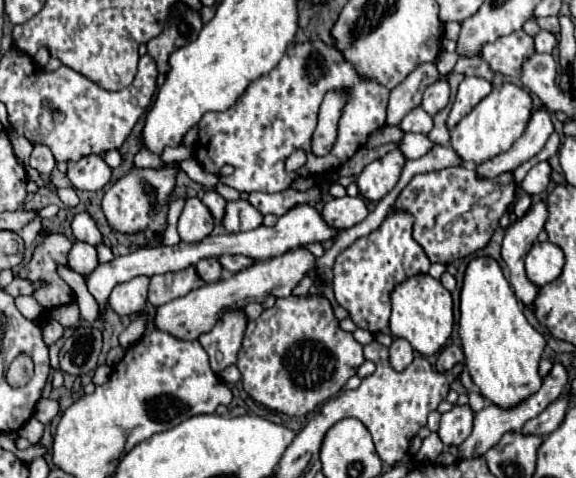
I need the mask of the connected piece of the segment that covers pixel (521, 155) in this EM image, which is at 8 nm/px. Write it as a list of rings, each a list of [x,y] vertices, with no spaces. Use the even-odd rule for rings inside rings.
[[[541,104],[539,108],[533,110],[523,136],[505,154],[499,154],[497,158],[491,158],[489,162],[485,162],[485,166],[477,166],[477,172],[483,178],[495,178],[503,172],[513,172],[519,164],[527,162],[537,152],[541,152],[541,148],[545,146],[551,132],[553,132],[551,114],[549,114],[547,106]]]

